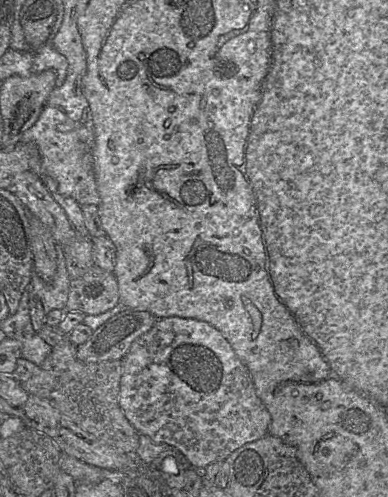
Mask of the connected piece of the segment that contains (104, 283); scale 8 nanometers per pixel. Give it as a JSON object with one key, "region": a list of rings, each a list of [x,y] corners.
{"region":[[[94,264],[81,277],[70,280],[66,311],[99,315],[119,302],[119,287],[114,273]]]}

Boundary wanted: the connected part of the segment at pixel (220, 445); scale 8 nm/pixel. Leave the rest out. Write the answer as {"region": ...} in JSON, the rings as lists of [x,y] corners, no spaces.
{"region":[[[160,318],[145,334],[136,339],[122,359],[123,373],[120,380],[119,405],[131,425],[139,433],[149,437],[157,444],[167,444],[176,448],[189,462],[190,466],[202,472],[209,464],[224,461],[232,452],[245,444],[262,439],[267,433],[271,416],[256,393],[251,374],[241,359],[236,355],[227,339],[209,323],[192,318]]]}

